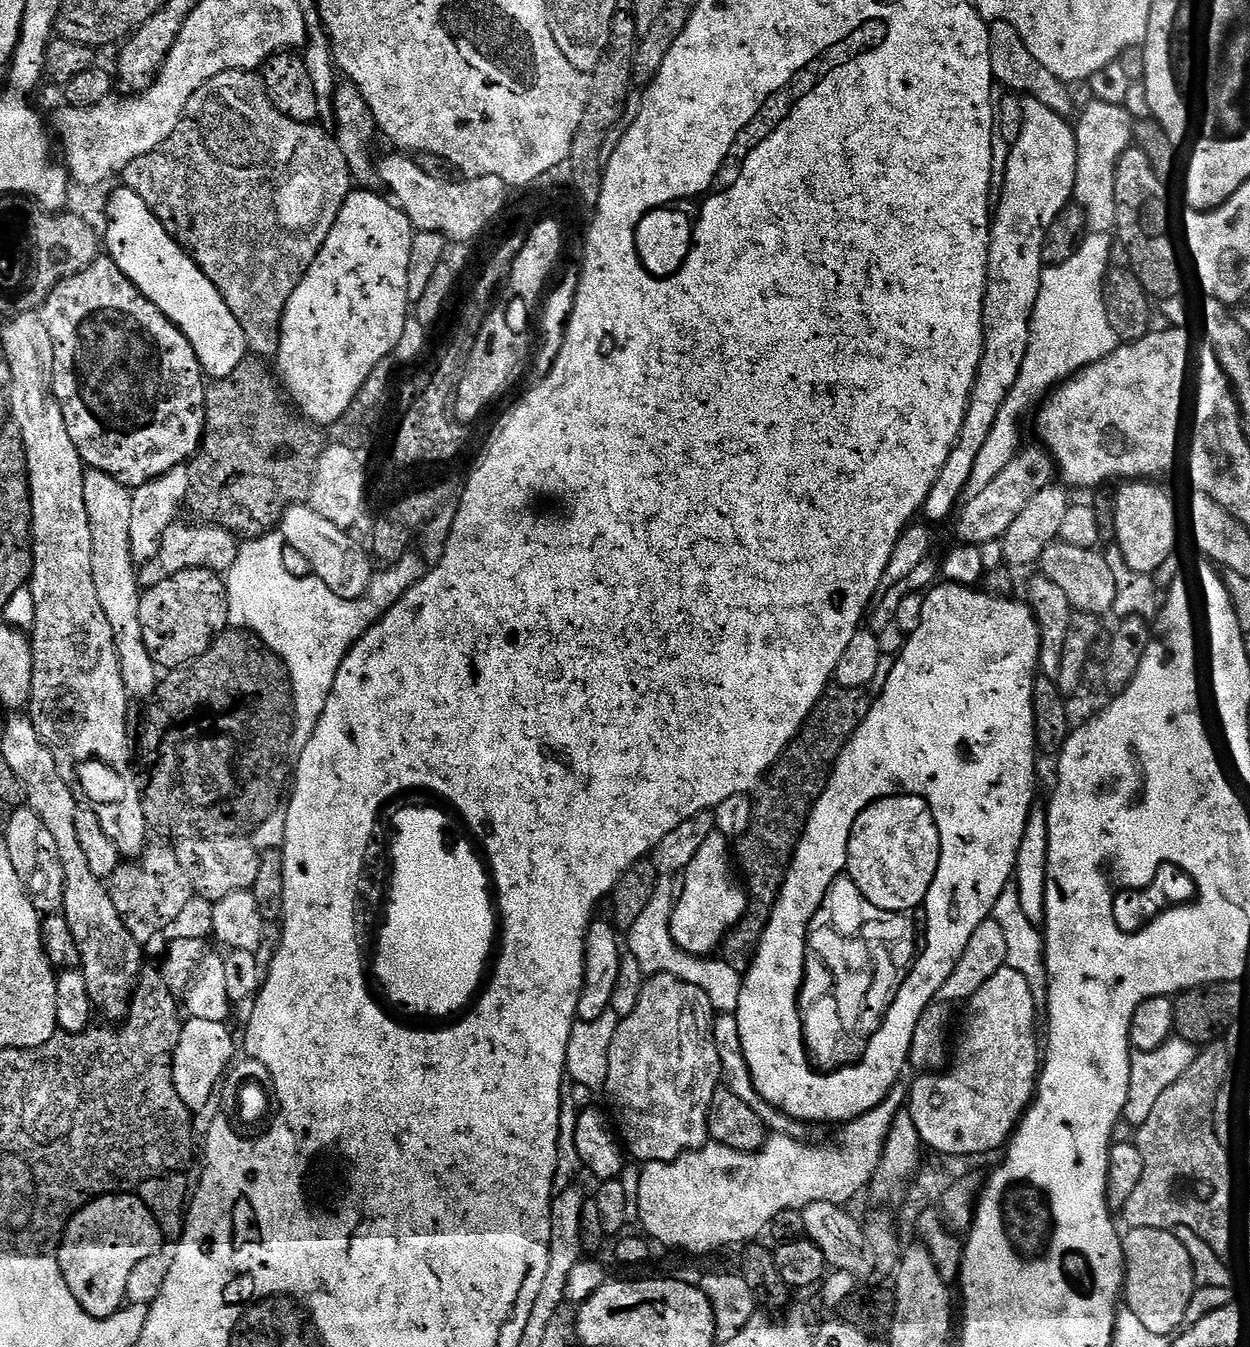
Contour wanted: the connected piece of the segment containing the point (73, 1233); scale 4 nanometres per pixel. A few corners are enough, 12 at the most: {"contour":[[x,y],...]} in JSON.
{"contour":[[136,1194],[99,1196],[60,1240],[70,1294],[125,1307],[130,1270],[165,1239]]}

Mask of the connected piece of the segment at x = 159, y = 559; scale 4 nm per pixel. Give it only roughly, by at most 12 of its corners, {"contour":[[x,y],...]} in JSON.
{"contour":[[213,524],[166,526],[141,589],[182,570],[227,574],[241,541]]}

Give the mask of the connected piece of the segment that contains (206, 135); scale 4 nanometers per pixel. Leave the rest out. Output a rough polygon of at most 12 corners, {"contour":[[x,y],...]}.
{"contour":[[252,70],[124,168],[275,357],[354,188]]}

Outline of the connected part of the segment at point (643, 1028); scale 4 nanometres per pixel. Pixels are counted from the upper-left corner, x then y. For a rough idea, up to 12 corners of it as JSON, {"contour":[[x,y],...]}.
{"contour":[[641,983],[602,1095],[631,1159],[708,1140],[694,986]]}

